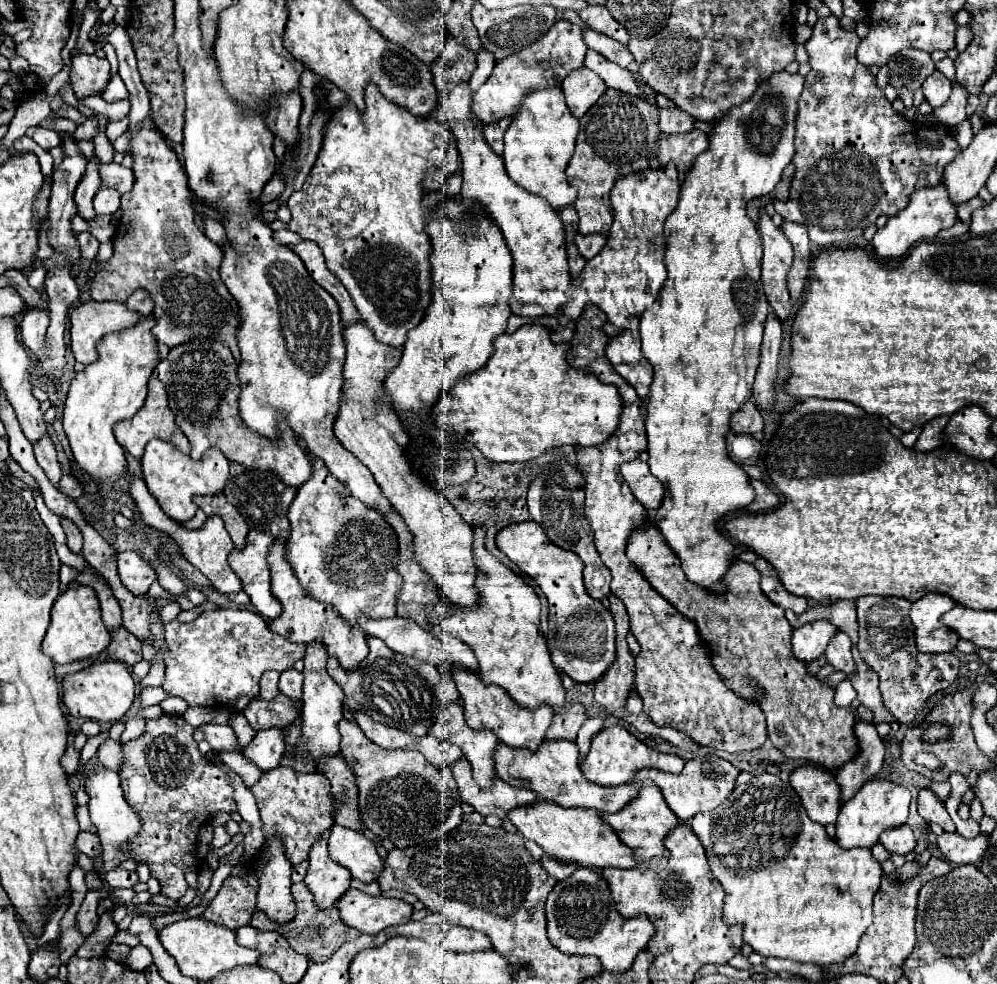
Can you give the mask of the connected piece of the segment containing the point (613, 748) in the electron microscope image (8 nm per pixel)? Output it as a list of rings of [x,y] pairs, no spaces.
[[[612,726],[612,728],[600,730],[592,738],[590,752],[580,762],[580,770],[582,770],[584,778],[588,778],[592,782],[598,782],[598,784],[624,784],[632,778],[632,774],[636,770],[642,770],[642,768],[656,768],[656,770],[662,770],[662,772],[678,774],[684,768],[684,760],[676,754],[662,754],[662,752],[650,750],[644,742],[640,742],[636,736],[632,736],[622,726]]]

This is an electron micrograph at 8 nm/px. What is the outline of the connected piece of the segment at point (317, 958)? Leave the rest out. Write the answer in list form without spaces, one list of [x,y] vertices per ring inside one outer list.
[[[298,882],[298,884],[292,884],[292,896],[294,896],[294,902],[296,902],[296,916],[284,924],[278,924],[274,920],[270,920],[262,910],[256,910],[252,920],[250,920],[250,926],[258,928],[258,930],[274,930],[278,934],[282,934],[288,944],[304,954],[310,962],[324,962],[328,960],[344,942],[356,938],[360,934],[360,930],[344,924],[344,920],[340,918],[338,914],[338,908],[336,906],[330,906],[330,908],[324,908],[324,910],[318,910],[316,902],[314,902],[314,894],[308,890],[308,886],[304,882]]]

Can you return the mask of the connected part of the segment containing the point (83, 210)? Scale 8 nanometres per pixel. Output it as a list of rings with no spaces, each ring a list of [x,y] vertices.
[[[92,156],[88,160],[88,166],[86,166],[86,172],[76,188],[76,194],[74,194],[74,200],[76,200],[76,206],[78,206],[78,214],[84,218],[84,220],[92,220],[96,216],[94,208],[92,208],[92,198],[96,194],[96,190],[100,188],[100,172],[98,172],[98,158]]]

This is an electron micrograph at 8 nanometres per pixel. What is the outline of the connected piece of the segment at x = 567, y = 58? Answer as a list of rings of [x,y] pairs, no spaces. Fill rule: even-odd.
[[[558,20],[552,26],[552,30],[548,30],[544,36],[540,36],[534,44],[496,62],[492,76],[472,96],[472,112],[484,124],[498,122],[504,116],[512,116],[518,110],[518,106],[522,102],[522,94],[528,88],[544,88],[544,86],[554,86],[554,84],[562,82],[572,70],[576,70],[584,64],[586,50],[588,48],[584,44],[580,26],[576,26],[568,20]]]

